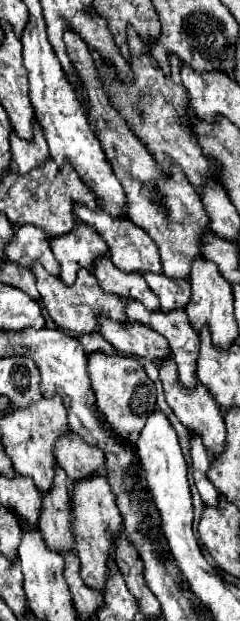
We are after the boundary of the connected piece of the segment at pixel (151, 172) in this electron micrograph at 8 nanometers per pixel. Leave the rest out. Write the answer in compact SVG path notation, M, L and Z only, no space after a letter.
M66 30L64 42L66 50L70 50L70 62L74 62L74 70L78 70L78 78L82 78L82 88L86 90L86 98L78 100L86 110L90 128L100 140L114 174L118 174L122 188L126 190L126 208L130 210L130 220L136 226L144 228L156 242L162 260L162 272L170 278L188 278L192 258L200 256L198 234L208 230L208 216L198 192L194 190L194 186L190 186L190 182L186 182L186 176L174 162L170 162L170 172L166 174L154 160L154 156L146 150L146 146L138 138L134 138L134 134L130 134L124 118L114 110L110 98L102 90L94 58L82 38L78 38L74 30Z

